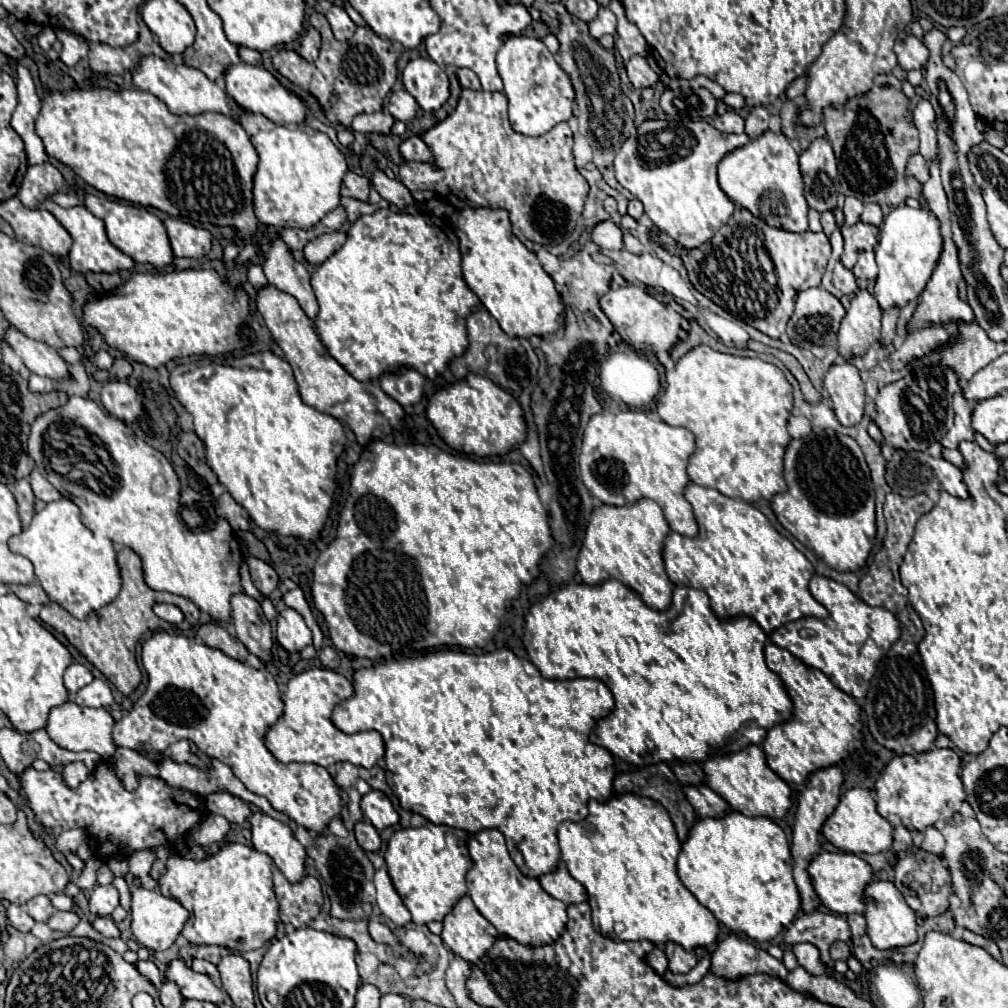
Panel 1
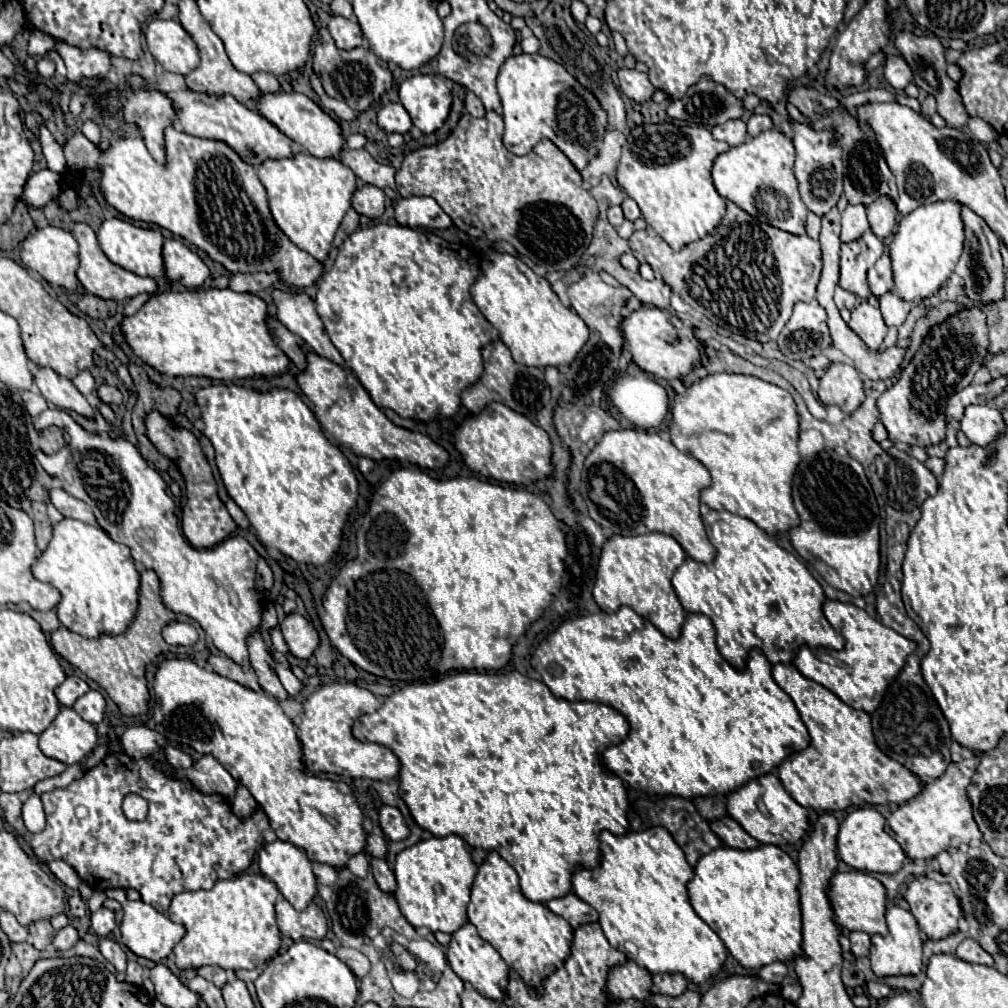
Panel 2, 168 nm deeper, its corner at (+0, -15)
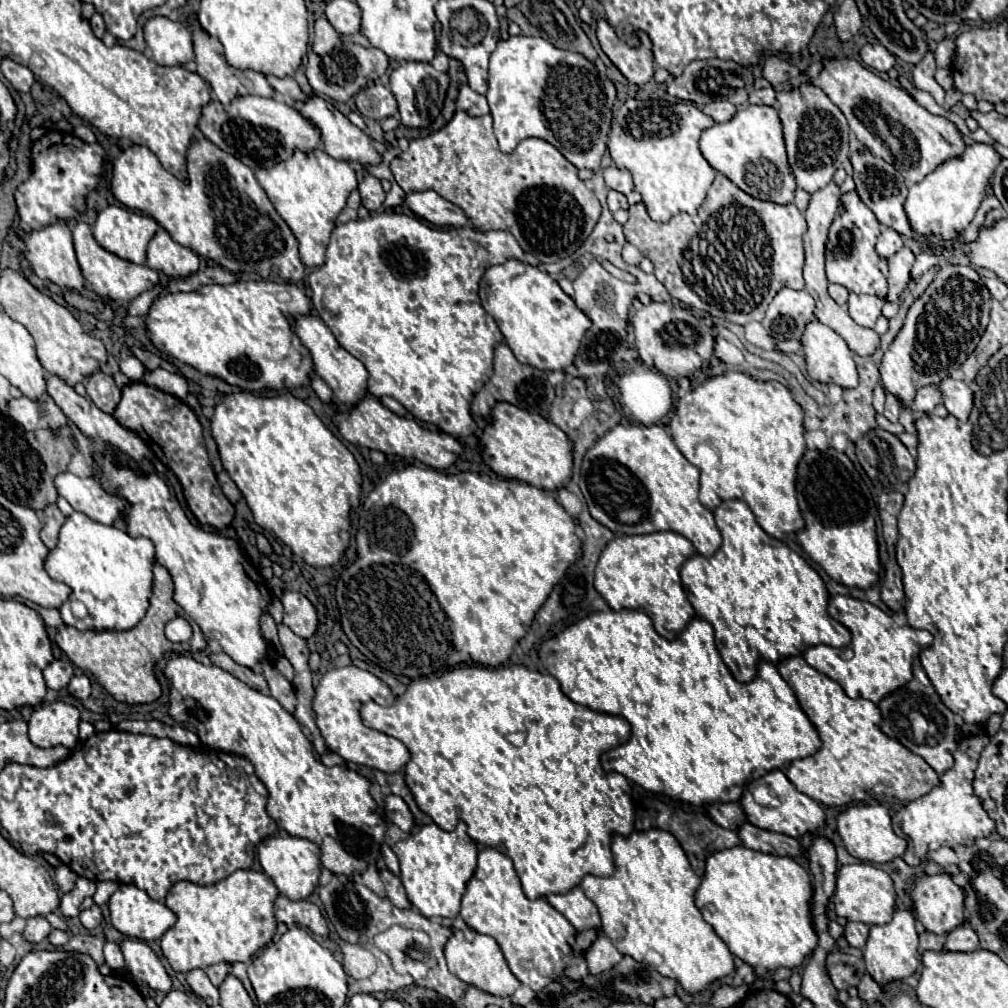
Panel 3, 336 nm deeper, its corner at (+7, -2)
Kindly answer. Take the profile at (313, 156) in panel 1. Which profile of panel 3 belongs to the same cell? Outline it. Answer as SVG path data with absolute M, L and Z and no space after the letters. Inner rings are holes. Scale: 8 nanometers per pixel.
M297 149L291 155L291 159L279 161L269 169L259 169L255 175L277 213L283 217L283 221L291 227L293 235L297 237L301 261L307 267L323 265L329 235L335 227L335 217L345 207L347 195L357 187L355 171L351 169L351 165L347 161L329 157L321 149Z

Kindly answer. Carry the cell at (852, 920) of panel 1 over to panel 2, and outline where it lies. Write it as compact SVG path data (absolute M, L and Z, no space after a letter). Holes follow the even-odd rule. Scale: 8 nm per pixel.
M850 932L850 942L852 942L852 954L856 958L868 956L870 952L870 936L866 932Z

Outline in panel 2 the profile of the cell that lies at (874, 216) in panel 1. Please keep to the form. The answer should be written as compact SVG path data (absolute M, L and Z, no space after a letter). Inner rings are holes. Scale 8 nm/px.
M882 196L882 200L874 200L874 204L868 204L866 206L866 212L868 212L868 222L870 222L870 228L874 230L874 234L878 238L888 238L892 236L894 228L896 228L896 204L894 200L890 200L888 196Z

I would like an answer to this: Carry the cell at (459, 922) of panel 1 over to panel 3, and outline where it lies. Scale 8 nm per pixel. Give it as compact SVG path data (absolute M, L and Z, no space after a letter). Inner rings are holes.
M471 927L453 929L453 935L447 939L447 945L445 945L445 957L447 957L449 971L453 975L457 975L461 981L475 985L477 989L487 991L491 995L507 997L507 995L513 995L515 989L521 985L515 979L515 975L509 971L509 965L501 953L497 941L489 935L473 931Z

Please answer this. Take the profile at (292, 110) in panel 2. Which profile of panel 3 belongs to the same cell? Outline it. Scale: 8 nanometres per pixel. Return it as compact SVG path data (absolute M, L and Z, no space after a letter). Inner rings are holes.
M309 95L307 101L301 103L299 107L299 113L319 129L321 133L321 145L323 145L323 151L335 159L343 159L343 161L355 161L355 163L379 163L381 161L381 155L371 147L371 139L359 129L355 127L341 111L337 111L333 107L331 101L323 99L323 97L317 97L317 95Z

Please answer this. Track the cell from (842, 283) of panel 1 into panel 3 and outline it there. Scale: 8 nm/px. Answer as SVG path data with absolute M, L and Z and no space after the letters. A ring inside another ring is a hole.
M829 285L829 295L841 305L841 307L845 307L845 301L847 301L847 295L849 295L849 291L843 287L843 285Z

